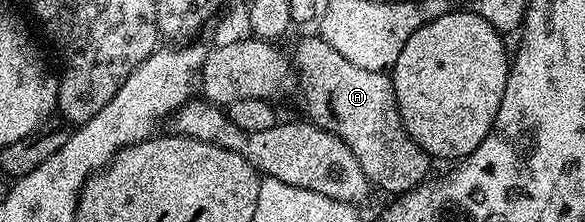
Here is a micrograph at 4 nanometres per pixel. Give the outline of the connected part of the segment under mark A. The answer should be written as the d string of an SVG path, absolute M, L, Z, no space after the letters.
M322 36L314 37L301 39L295 46L295 54L293 53L293 65L297 71L301 94L303 90L303 110L307 113L304 114L306 121L333 132L333 136L337 136L344 142L349 152L357 156L357 164L361 164L365 176L376 191L384 190L387 196L398 196L427 181L432 173L433 159L413 141L403 126L397 108L392 75L381 70L357 68L357 64L345 60L345 56L341 56L341 52L337 52L337 48L330 46Z

